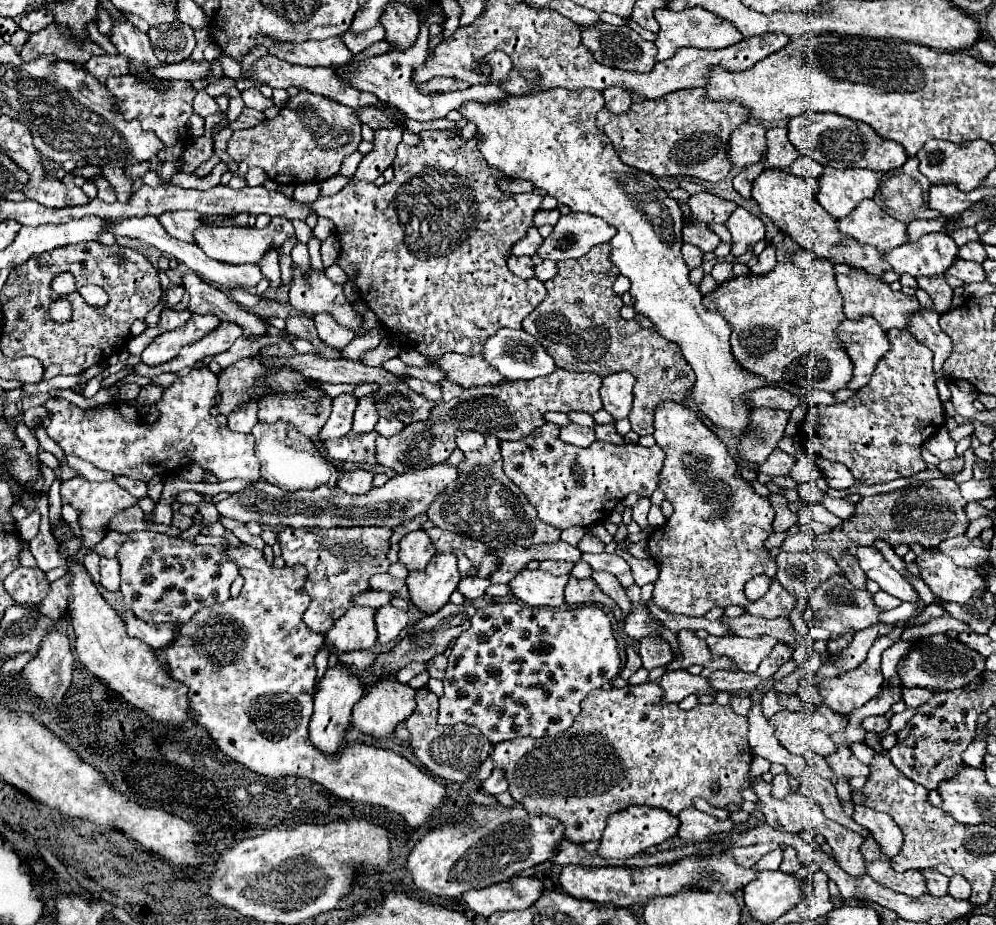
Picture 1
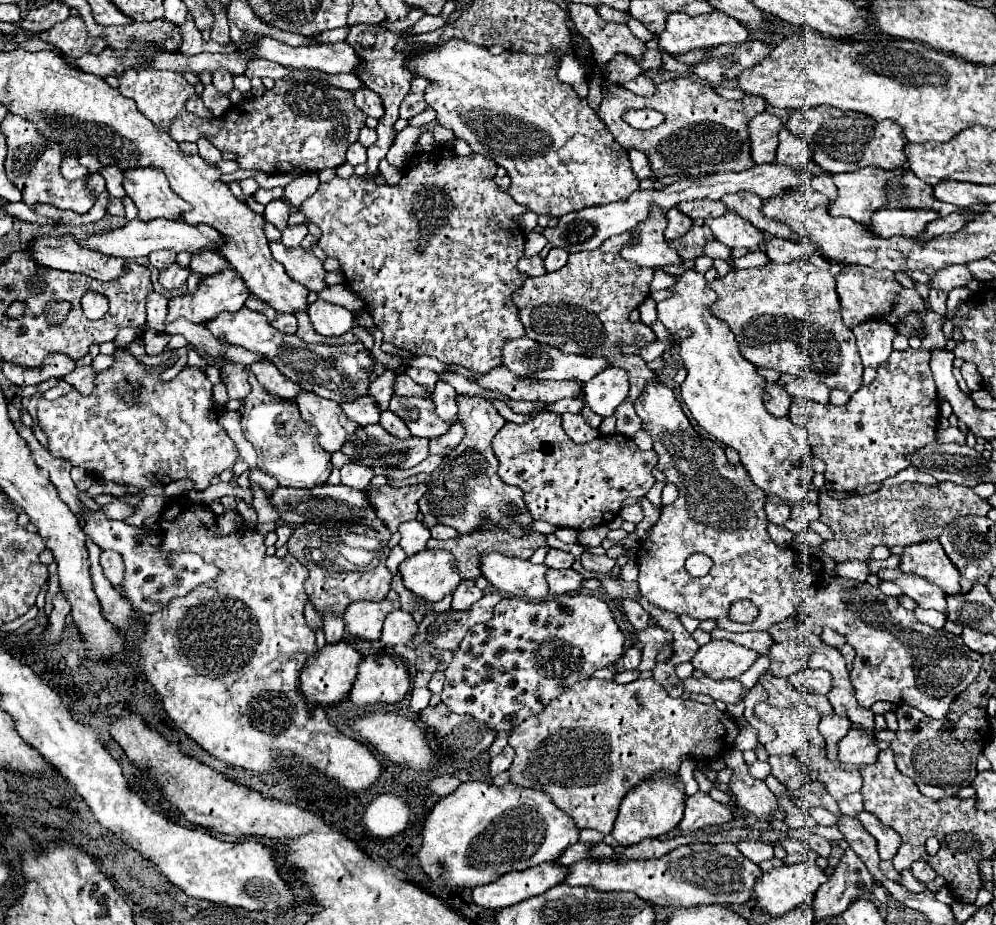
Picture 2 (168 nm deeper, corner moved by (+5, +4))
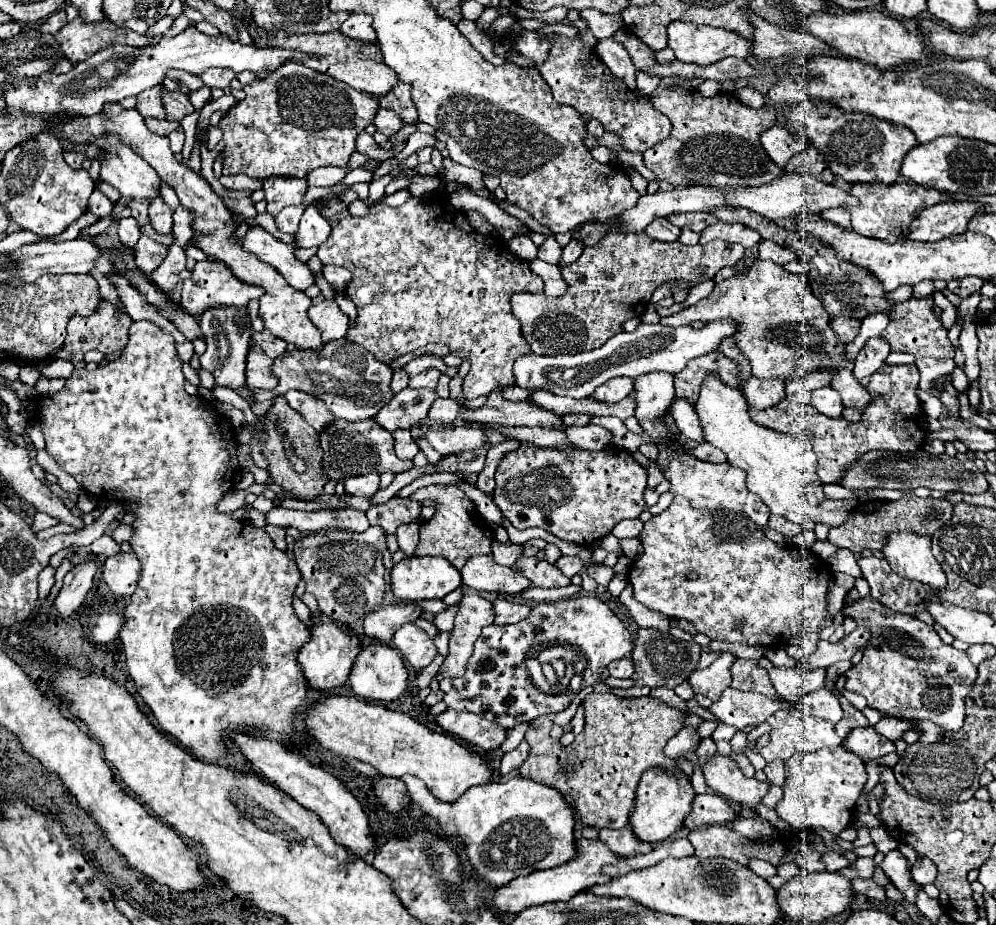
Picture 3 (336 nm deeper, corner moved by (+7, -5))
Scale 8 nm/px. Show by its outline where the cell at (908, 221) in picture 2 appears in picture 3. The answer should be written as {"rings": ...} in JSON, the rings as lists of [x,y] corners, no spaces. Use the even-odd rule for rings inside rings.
{"rings":[[[952,202],[934,204],[922,210],[910,224],[908,240],[936,242],[946,236],[956,236],[966,232],[968,220],[978,212],[976,202]]]}

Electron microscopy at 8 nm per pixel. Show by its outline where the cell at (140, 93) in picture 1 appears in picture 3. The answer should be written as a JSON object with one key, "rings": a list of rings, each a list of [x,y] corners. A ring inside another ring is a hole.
{"rings":[[[154,86],[152,90],[144,90],[144,94],[136,96],[138,104],[136,104],[136,110],[144,116],[144,118],[158,118],[158,120],[164,120],[166,118],[166,108],[164,108],[164,102],[162,102],[162,92],[164,92],[164,86]]]}

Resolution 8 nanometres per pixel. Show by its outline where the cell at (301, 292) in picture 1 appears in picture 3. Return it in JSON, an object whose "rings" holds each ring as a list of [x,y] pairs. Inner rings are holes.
{"rings":[[[262,226],[250,228],[248,234],[242,238],[242,246],[244,250],[256,254],[266,264],[274,266],[292,288],[304,292],[308,286],[314,284],[314,274],[308,268],[308,264],[300,262],[294,256],[296,246],[276,240]]]}

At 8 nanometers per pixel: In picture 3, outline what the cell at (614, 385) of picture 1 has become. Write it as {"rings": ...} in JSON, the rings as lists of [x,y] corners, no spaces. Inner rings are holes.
{"rings":[[[622,376],[620,378],[612,378],[612,380],[604,382],[602,386],[598,386],[596,392],[592,394],[592,398],[598,400],[598,402],[616,404],[616,402],[624,400],[630,394],[632,386],[634,386],[632,378],[622,378]]]}

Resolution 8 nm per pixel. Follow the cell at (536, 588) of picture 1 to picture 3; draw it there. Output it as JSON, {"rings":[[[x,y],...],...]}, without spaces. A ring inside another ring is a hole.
{"rings":[[[480,554],[468,558],[466,566],[460,570],[464,586],[478,592],[498,592],[498,594],[520,594],[532,588],[532,582],[524,578],[514,568],[504,568],[494,562],[490,554]]]}

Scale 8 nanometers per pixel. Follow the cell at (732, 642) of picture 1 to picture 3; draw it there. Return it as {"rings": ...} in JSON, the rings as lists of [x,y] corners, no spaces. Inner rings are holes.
{"rings":[[[724,652],[708,668],[694,670],[690,674],[690,684],[694,692],[704,694],[712,702],[716,702],[720,694],[730,686],[730,668],[734,662],[736,662],[736,656],[730,652]]]}

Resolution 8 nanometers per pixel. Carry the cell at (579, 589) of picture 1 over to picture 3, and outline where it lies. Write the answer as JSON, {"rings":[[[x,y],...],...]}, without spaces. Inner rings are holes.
{"rings":[[[520,556],[516,562],[516,570],[526,576],[534,586],[540,588],[558,588],[558,586],[568,586],[570,578],[560,574],[554,564],[540,562],[536,556]]]}

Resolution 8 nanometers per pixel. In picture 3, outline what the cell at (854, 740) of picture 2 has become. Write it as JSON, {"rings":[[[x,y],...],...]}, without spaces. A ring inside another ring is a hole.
{"rings":[[[872,726],[852,730],[846,736],[846,740],[842,742],[842,746],[862,760],[876,760],[876,758],[882,758],[884,754],[896,750],[896,746],[888,738],[876,734],[876,730]]]}

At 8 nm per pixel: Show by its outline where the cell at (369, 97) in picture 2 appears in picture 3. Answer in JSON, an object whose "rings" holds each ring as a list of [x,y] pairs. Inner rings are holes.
{"rings":[[[378,108],[376,118],[374,118],[374,126],[376,126],[378,132],[382,132],[384,136],[392,136],[392,134],[396,134],[396,132],[402,128],[402,122],[400,122],[400,118],[398,118],[392,110]]]}

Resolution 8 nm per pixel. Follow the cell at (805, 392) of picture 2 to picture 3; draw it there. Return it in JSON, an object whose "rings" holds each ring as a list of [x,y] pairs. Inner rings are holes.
{"rings":[[[818,388],[812,392],[812,404],[816,406],[816,410],[824,416],[830,416],[830,418],[840,418],[842,416],[842,398],[836,390],[832,388]]]}

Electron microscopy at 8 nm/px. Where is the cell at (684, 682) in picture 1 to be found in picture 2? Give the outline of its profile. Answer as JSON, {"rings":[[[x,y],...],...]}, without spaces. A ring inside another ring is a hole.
{"rings":[[[708,677],[702,679],[686,679],[684,689],[688,693],[704,693],[710,695],[712,699],[720,699],[726,705],[736,705],[748,695],[748,689],[738,681],[738,679],[728,679],[728,681],[712,681]]]}

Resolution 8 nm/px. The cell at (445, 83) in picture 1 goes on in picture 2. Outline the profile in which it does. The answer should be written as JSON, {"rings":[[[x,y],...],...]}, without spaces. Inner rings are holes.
{"rings":[[[424,77],[412,79],[410,93],[404,97],[404,101],[400,105],[400,117],[402,119],[410,119],[410,117],[418,115],[420,111],[424,111],[424,89],[428,87],[428,83],[430,81],[426,81]]]}

